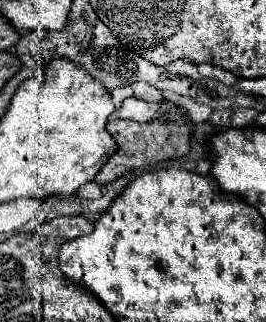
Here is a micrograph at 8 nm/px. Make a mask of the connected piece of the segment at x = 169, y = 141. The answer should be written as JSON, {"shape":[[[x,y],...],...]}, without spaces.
{"shape":[[[168,102],[168,110],[174,112],[174,116],[170,116],[172,120],[168,124],[162,124],[162,122],[138,124],[138,122],[120,120],[120,118],[108,122],[106,128],[112,134],[112,138],[116,140],[116,144],[118,144],[118,154],[112,156],[106,162],[104,170],[100,170],[100,174],[96,176],[98,184],[110,184],[110,182],[118,180],[120,176],[124,176],[126,172],[132,172],[132,170],[138,170],[142,166],[154,164],[158,160],[180,158],[180,156],[186,156],[190,152],[190,130],[192,130],[192,124],[186,118],[186,112],[182,108],[170,104],[170,102]]]}

